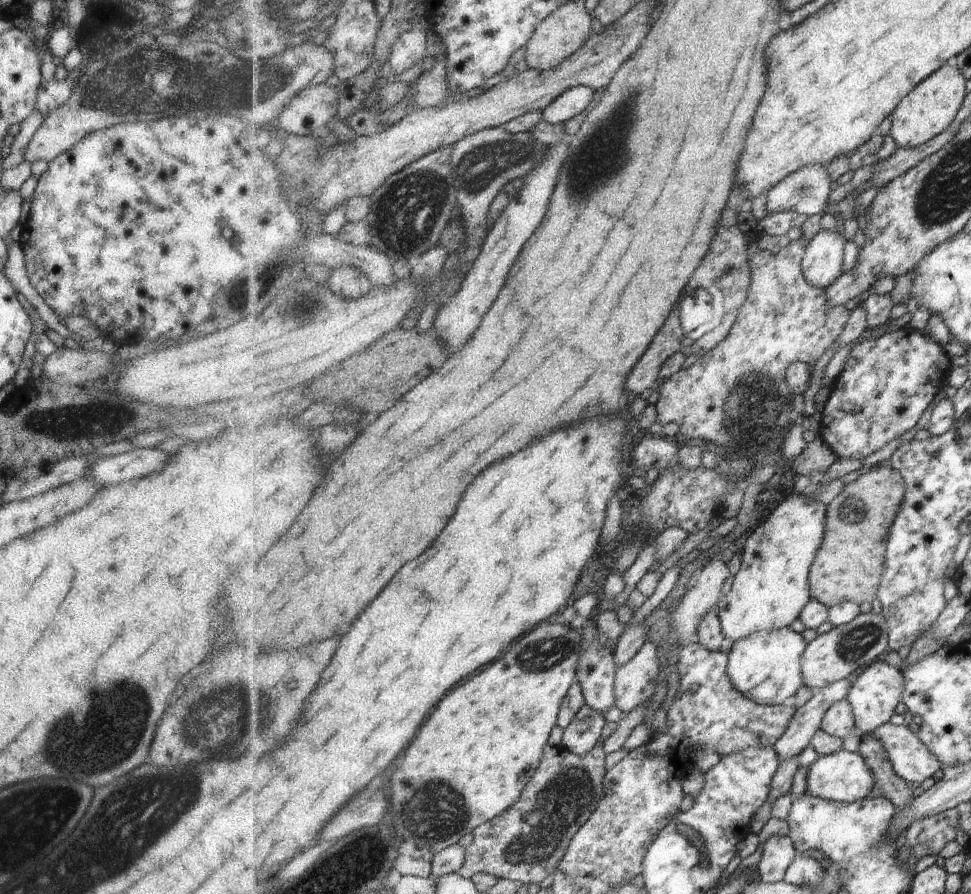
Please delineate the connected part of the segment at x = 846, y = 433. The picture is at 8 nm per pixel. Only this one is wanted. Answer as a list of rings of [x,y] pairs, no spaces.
[[[908,326],[884,334],[876,340],[856,344],[844,362],[843,371],[837,376],[834,390],[822,410],[819,435],[839,459],[861,461],[879,452],[883,446],[919,424],[925,410],[933,406],[933,400],[945,386],[951,374],[951,366],[953,368],[951,357],[943,346]]]

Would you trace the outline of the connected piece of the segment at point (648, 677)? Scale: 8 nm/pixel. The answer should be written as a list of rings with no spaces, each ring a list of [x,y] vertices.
[[[644,642],[638,653],[616,671],[615,705],[623,712],[642,707],[655,694],[661,672],[660,653],[653,642]]]

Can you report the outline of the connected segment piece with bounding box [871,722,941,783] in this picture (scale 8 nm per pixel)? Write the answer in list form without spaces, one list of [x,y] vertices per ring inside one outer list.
[[[893,722],[882,724],[871,733],[885,747],[895,772],[906,782],[923,782],[941,769],[939,757],[927,748],[918,734],[913,734],[907,724]]]

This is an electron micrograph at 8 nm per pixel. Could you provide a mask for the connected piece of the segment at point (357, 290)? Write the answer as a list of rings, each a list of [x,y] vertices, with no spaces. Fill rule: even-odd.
[[[341,267],[332,271],[327,287],[336,297],[347,300],[367,296],[375,288],[363,271],[353,267]]]

